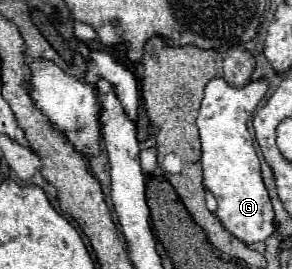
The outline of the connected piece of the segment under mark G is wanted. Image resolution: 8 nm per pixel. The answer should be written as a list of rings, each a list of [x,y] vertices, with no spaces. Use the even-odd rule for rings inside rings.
[[[213,78],[205,86],[205,96],[197,116],[201,138],[201,166],[203,186],[215,196],[221,224],[245,244],[263,242],[275,232],[275,212],[261,176],[261,162],[257,158],[253,138],[247,130],[247,120],[267,94],[269,82],[265,78],[253,80],[243,88],[229,86],[223,78]]]

